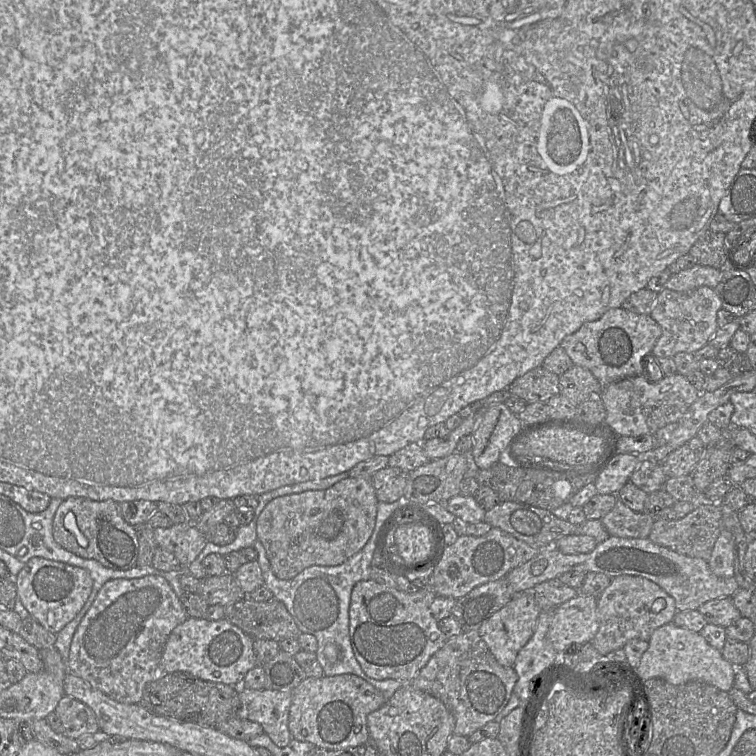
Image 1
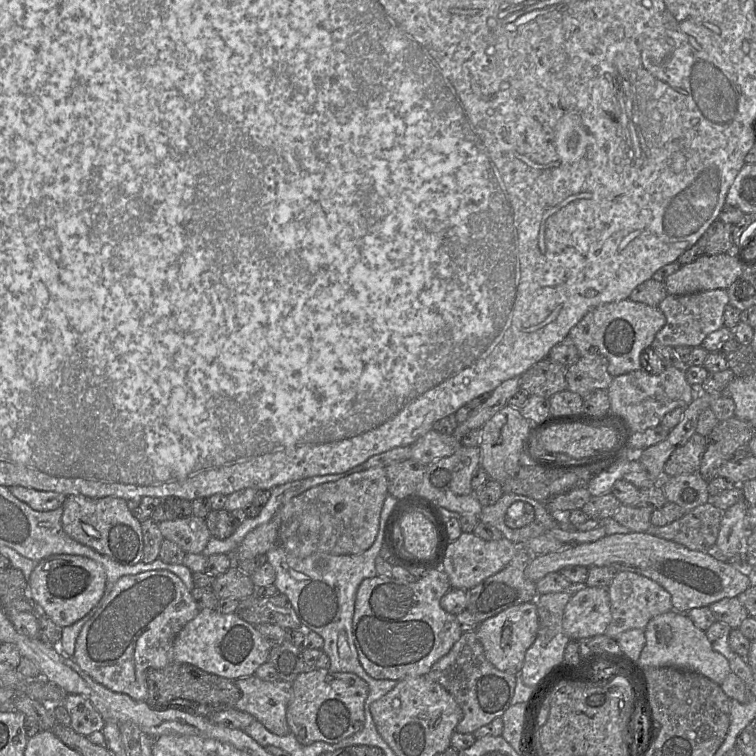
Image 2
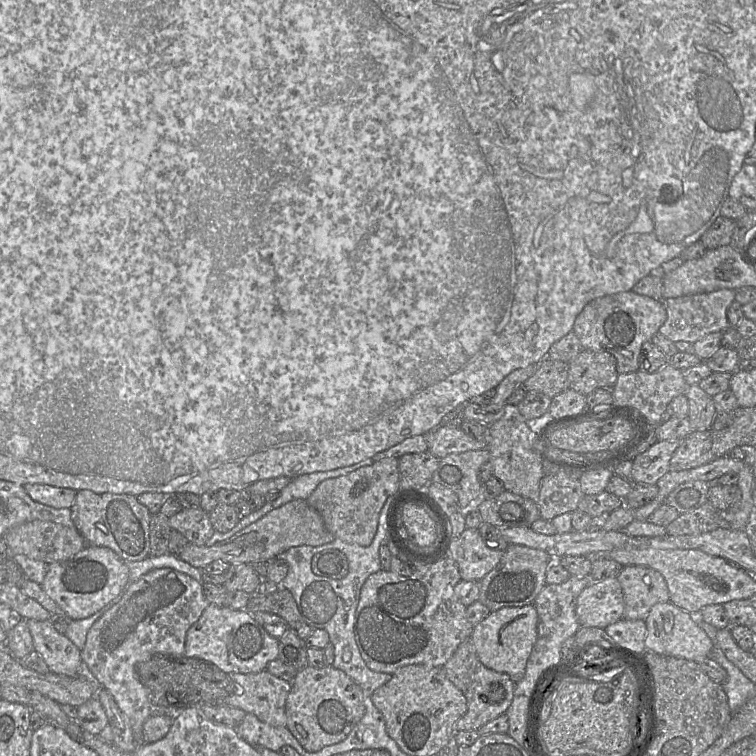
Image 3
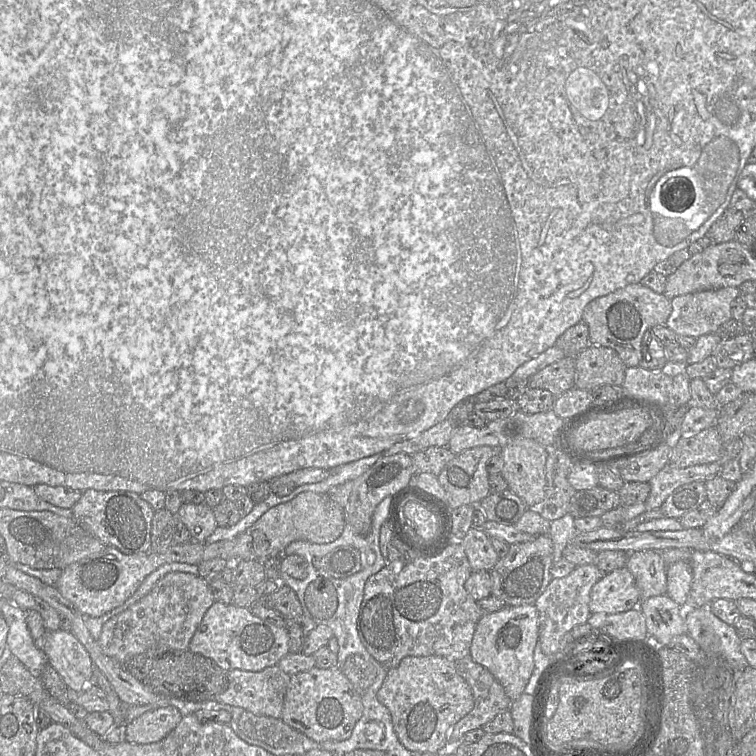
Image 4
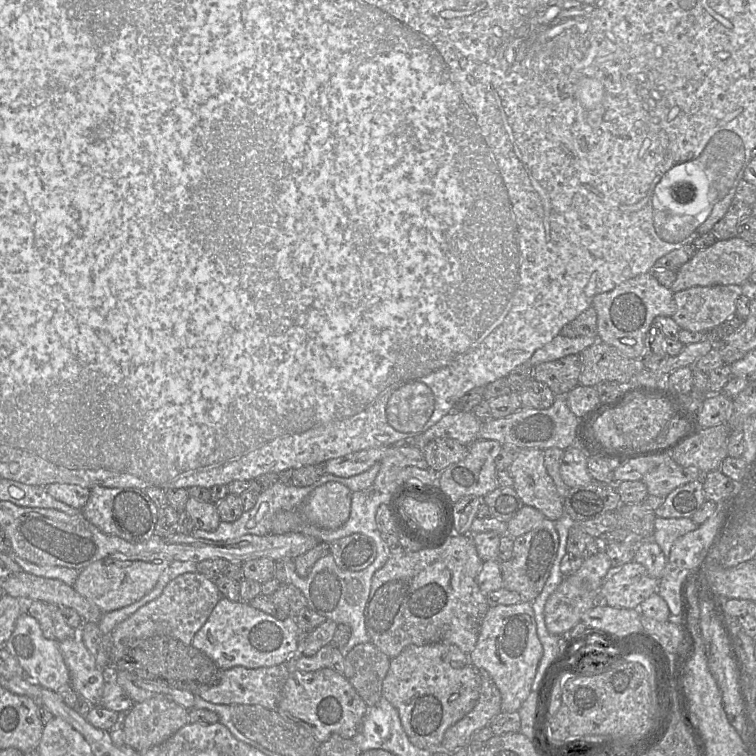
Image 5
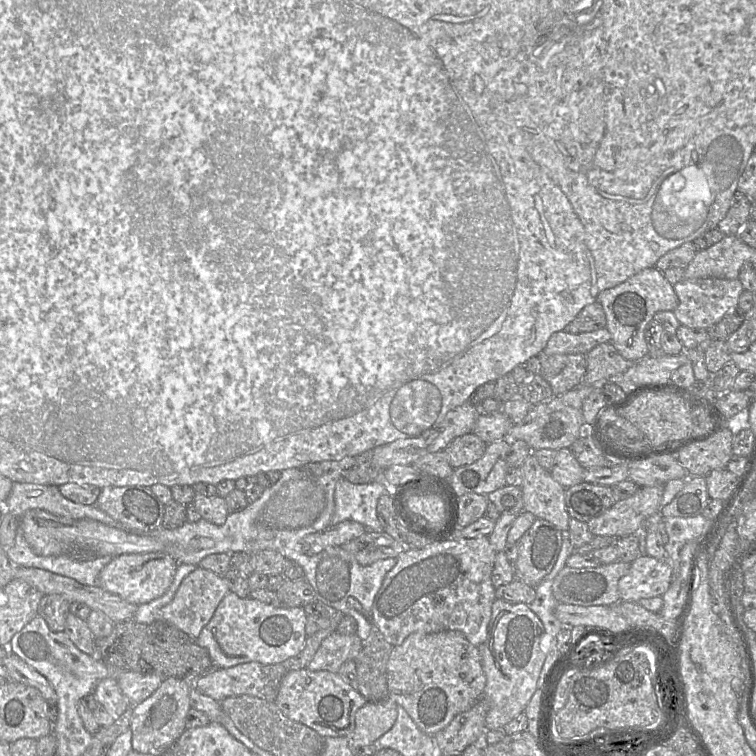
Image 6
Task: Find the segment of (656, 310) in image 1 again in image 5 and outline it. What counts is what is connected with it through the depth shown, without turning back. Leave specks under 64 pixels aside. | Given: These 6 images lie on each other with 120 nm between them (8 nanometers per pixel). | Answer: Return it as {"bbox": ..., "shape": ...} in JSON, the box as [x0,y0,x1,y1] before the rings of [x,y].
{"bbox":[672,285,741,332],"shape":[[[741,285],[695,286],[676,292],[677,310],[672,318],[681,329],[707,332],[736,315],[736,303],[741,295]]]}

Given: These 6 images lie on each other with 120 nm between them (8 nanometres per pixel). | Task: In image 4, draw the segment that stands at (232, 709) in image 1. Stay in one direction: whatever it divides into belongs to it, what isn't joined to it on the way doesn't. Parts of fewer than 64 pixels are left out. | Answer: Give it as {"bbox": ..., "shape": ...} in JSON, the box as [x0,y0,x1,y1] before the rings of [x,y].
{"bbox":[123,649,229,702],"shape":[[[149,649],[127,659],[123,666],[153,693],[185,702],[216,701],[216,697],[229,686],[227,671],[214,660],[189,649]]]}

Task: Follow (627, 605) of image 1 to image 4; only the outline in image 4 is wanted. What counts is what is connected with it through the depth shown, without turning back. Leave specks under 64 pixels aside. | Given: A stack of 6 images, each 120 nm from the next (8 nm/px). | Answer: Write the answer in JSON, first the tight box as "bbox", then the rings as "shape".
{"bbox":[625,550,667,601],"shape":[[[644,550],[629,553],[625,566],[633,575],[641,601],[667,592],[667,566],[660,552]]]}

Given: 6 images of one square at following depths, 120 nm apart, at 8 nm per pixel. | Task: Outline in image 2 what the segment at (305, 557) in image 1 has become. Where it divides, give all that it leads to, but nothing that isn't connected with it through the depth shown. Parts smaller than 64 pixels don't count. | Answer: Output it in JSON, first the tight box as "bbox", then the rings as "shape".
{"bbox":[277,467,388,558],"shape":[[[372,467],[311,488],[287,501],[277,511],[278,545],[304,558],[313,553],[361,554],[371,547],[378,530],[388,480],[384,467]]]}

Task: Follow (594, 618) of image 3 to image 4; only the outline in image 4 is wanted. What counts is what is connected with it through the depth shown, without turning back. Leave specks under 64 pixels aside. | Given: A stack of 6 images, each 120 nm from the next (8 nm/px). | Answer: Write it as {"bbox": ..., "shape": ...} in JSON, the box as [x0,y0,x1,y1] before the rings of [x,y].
{"bbox":[591,568,641,614],"shape":[[[626,568],[616,569],[598,580],[591,589],[591,614],[616,614],[639,607],[641,594],[632,573]]]}

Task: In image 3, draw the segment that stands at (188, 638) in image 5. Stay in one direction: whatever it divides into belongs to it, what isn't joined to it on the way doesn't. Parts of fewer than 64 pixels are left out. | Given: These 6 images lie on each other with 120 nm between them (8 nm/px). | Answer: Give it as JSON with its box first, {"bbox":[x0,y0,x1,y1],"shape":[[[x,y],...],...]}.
{"bbox":[81,568,210,745],"shape":[[[160,568],[149,571],[145,575],[141,576],[138,580],[128,584],[122,595],[116,599],[116,604],[111,607],[101,618],[99,618],[89,629],[86,637],[86,642],[81,650],[81,659],[83,661],[83,669],[89,675],[89,677],[98,685],[100,688],[104,688],[110,692],[119,709],[127,717],[130,724],[131,730],[134,735],[134,739],[138,745],[143,743],[143,725],[145,721],[150,717],[151,714],[151,703],[149,701],[148,693],[145,687],[141,684],[137,675],[134,671],[134,665],[138,662],[147,660],[149,657],[156,653],[166,653],[172,655],[184,655],[185,650],[185,639],[188,629],[200,618],[204,609],[210,604],[203,593],[203,583],[198,582],[192,577],[177,571],[172,568]]]}

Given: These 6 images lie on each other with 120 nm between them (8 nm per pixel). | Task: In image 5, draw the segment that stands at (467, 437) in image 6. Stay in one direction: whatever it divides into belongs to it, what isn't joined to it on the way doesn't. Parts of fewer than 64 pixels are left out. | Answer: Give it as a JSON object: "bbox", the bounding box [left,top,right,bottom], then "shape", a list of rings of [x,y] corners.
{"bbox":[422,438,468,472],"shape":[[[437,438],[422,447],[429,468],[441,472],[465,458],[468,446],[450,438]]]}

